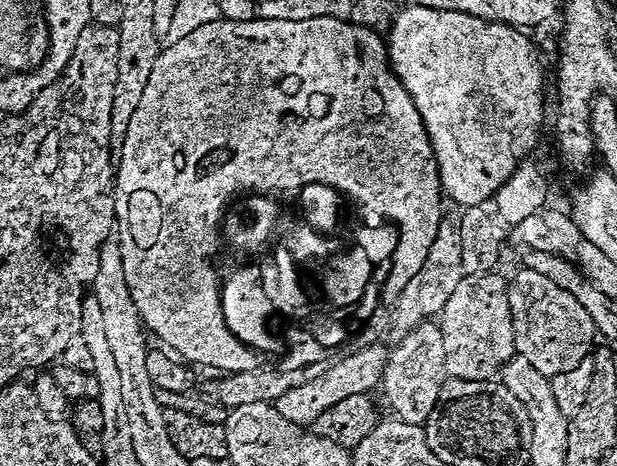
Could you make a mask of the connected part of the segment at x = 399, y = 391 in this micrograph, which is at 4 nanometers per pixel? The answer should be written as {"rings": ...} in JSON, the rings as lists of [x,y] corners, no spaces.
{"rings":[[[429,320],[410,332],[405,333],[394,348],[389,351],[385,372],[382,375],[381,389],[394,410],[393,415],[409,425],[425,425],[428,417],[431,416],[435,408],[436,399],[439,397],[443,383],[447,380],[446,363],[444,362],[444,338],[441,325],[435,321]]]}

